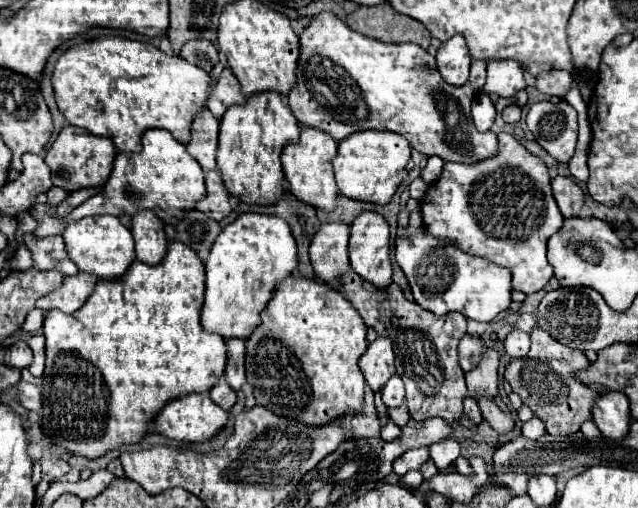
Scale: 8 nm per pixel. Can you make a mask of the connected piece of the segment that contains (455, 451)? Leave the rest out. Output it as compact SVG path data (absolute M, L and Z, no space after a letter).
M445 439L441 443L433 443L433 445L429 445L429 449L431 449L431 459L439 471L447 469L461 455L461 445L455 439Z

